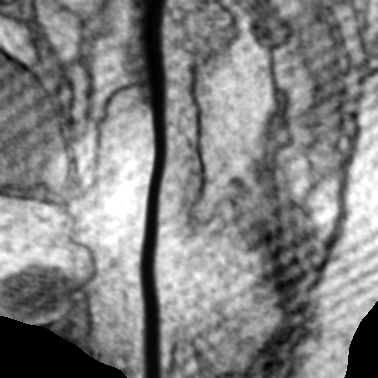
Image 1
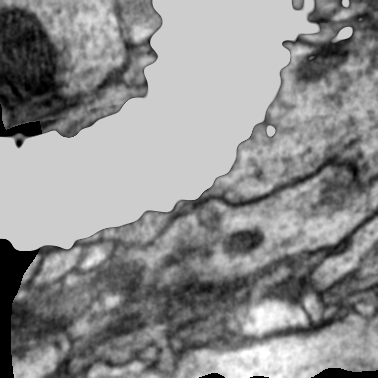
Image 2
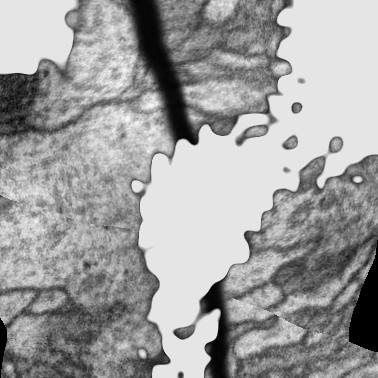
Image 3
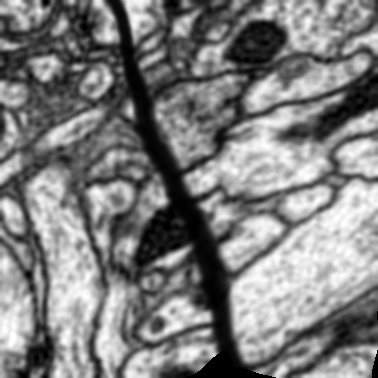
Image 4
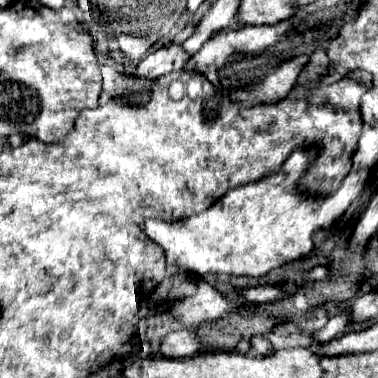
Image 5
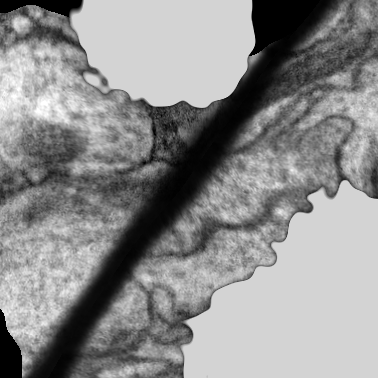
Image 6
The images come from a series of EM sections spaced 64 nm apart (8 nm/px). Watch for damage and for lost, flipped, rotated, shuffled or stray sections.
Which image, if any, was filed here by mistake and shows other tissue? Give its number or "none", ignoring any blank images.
4

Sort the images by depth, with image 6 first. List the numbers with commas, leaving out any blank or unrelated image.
6, 5, 1, 3, 2

